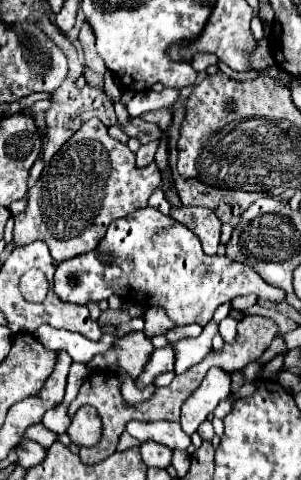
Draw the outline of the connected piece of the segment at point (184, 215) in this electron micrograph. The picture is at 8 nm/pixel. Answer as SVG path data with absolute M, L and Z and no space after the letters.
M173 207L169 215L171 215L171 219L175 219L181 225L185 225L187 229L191 229L199 237L201 247L203 247L203 251L207 255L215 255L217 253L221 221L215 217L215 213L211 213L211 209L203 209L203 207Z

